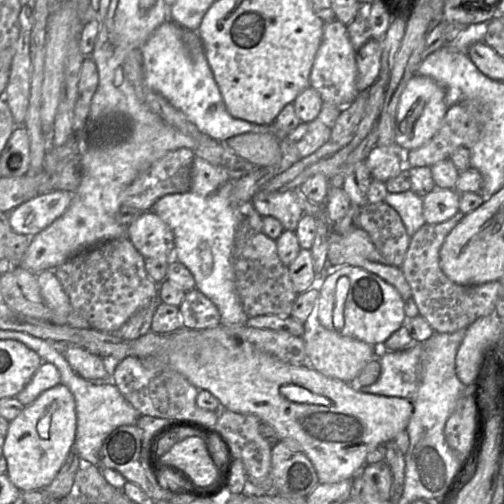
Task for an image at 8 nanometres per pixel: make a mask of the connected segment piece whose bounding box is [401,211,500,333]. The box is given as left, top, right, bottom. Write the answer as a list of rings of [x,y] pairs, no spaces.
[[[461,211],[451,219],[423,225],[410,240],[401,270],[411,287],[419,315],[424,317],[435,332],[453,333],[467,329],[477,319],[496,311],[500,281],[495,280],[476,286],[463,286],[451,281],[439,265],[440,249],[448,234],[461,222],[465,214]]]

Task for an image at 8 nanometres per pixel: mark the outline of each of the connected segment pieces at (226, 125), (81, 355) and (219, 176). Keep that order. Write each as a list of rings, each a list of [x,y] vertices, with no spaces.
[[[173,21],[157,27],[141,47],[143,76],[146,86],[166,98],[184,113],[200,132],[225,142],[231,137],[250,132],[271,132],[271,126],[261,126],[234,118],[227,111],[215,81],[206,52],[188,52],[182,42],[182,28]]]
[[[63,345],[62,347],[66,360],[82,378],[90,381],[105,381],[109,379],[102,357],[80,346]]]
[[[195,157],[190,191],[207,196],[216,192],[229,180],[230,176],[224,168],[212,165],[201,157]]]

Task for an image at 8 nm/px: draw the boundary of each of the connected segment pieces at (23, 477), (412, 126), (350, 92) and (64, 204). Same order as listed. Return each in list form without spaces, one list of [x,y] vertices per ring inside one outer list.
[[[60,383],[44,391],[9,424],[3,446],[9,480],[21,492],[45,489],[66,461],[76,432],[76,403],[69,388]]]
[[[415,74],[403,90],[396,112],[395,143],[409,152],[426,144],[440,129],[448,111],[445,89],[430,77]]]
[[[338,19],[326,22],[310,75],[310,86],[320,94],[323,103],[337,107],[348,107],[359,95],[356,55],[357,52],[348,36],[347,25]]]
[[[60,190],[39,195],[9,212],[9,224],[17,234],[35,236],[61,217],[73,199],[72,193]]]

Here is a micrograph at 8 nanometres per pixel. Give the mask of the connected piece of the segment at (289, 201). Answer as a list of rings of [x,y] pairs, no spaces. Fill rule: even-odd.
[[[299,191],[258,192],[250,205],[262,217],[273,216],[278,219],[284,229],[295,231],[300,219],[305,215],[299,204]]]

